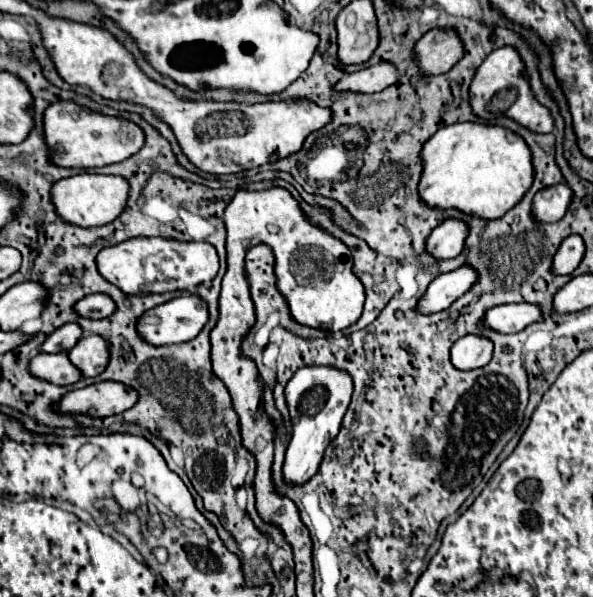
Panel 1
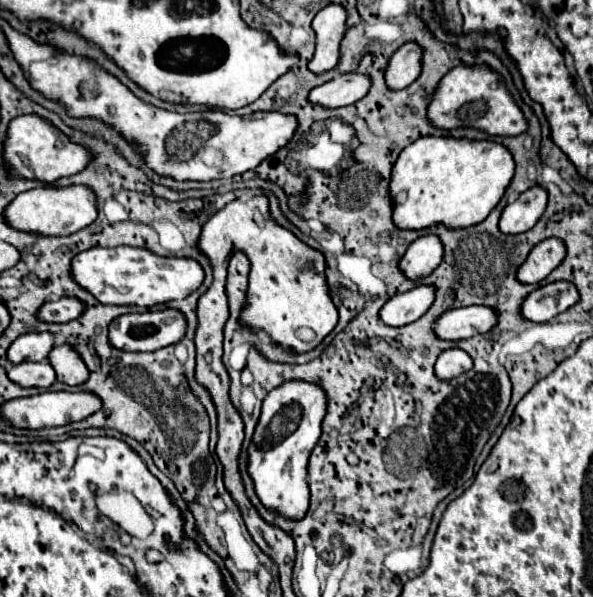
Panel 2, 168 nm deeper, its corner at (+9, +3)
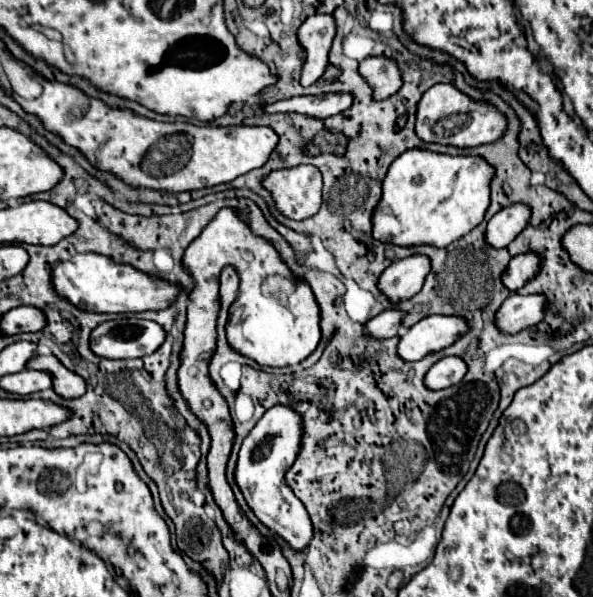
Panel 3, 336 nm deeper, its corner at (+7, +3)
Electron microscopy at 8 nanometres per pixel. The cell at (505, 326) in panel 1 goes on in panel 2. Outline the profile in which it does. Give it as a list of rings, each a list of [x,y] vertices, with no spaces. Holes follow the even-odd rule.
[[[463,307],[463,309],[451,309],[443,313],[435,321],[435,333],[441,339],[449,341],[459,341],[459,339],[469,339],[479,333],[491,331],[495,327],[495,311],[491,307]]]

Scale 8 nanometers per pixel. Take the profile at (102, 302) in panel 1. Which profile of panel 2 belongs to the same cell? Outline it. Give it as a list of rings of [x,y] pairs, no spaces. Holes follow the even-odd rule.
[[[61,297],[59,301],[49,301],[39,309],[39,319],[51,323],[67,323],[77,319],[85,311],[85,303],[75,297]]]

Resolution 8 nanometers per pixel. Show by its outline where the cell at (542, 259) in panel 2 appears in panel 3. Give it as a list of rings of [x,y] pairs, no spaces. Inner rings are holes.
[[[535,253],[517,255],[509,261],[509,267],[505,269],[505,275],[501,277],[501,281],[505,283],[505,287],[509,291],[517,291],[529,279],[533,279],[537,275],[537,271],[539,271],[539,257]]]

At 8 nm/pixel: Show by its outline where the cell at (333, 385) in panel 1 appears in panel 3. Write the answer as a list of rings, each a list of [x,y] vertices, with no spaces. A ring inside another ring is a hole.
[[[283,405],[271,407],[245,437],[235,469],[235,481],[251,511],[269,531],[283,537],[293,551],[305,551],[313,539],[311,519],[303,503],[285,485],[285,473],[301,449],[301,433],[301,417],[293,409]]]

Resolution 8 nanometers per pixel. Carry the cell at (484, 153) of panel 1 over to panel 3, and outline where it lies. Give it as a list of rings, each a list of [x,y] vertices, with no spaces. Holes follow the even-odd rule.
[[[411,149],[399,155],[381,183],[381,201],[371,217],[371,235],[399,247],[447,247],[483,221],[489,207],[489,183],[495,169],[481,157],[439,155]]]

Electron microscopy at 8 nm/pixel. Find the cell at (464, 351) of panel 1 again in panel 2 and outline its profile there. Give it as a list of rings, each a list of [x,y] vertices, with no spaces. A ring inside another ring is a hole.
[[[447,349],[439,355],[437,363],[435,363],[435,375],[439,379],[453,379],[465,371],[469,371],[473,367],[473,359],[463,351],[463,349]]]

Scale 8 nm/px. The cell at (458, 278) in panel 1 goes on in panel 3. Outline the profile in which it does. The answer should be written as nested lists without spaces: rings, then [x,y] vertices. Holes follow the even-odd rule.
[[[387,309],[383,313],[379,313],[377,317],[369,319],[365,323],[365,335],[373,337],[373,339],[387,339],[387,337],[395,337],[399,327],[401,327],[401,319],[403,313],[397,309]]]

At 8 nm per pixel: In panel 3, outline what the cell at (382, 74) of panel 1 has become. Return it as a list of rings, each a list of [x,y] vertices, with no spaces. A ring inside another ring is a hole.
[[[327,93],[327,95],[307,95],[293,97],[285,101],[275,101],[271,105],[263,105],[265,113],[301,113],[313,119],[327,119],[351,107],[353,97],[349,93]]]

